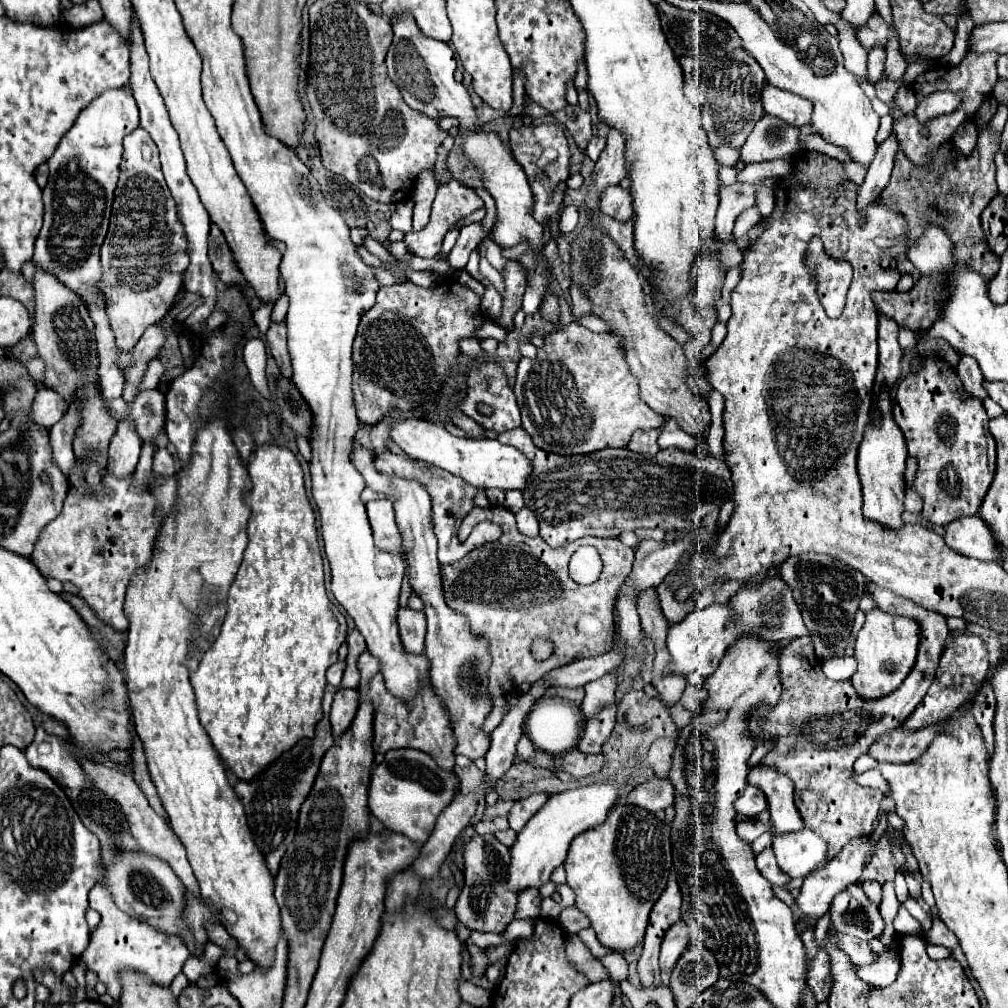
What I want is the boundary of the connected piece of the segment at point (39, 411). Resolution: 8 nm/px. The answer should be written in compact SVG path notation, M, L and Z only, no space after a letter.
M43 387L39 389L33 401L31 417L45 427L53 427L65 415L65 411L67 411L67 403L63 403L63 399L59 399L57 393Z

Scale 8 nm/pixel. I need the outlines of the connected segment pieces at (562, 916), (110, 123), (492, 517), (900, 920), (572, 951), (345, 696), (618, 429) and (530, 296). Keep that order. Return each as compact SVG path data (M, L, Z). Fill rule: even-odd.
M565 907L565 909L559 913L557 923L559 923L559 927L561 927L565 933L577 933L577 931L589 927L589 919L587 919L577 907Z
M127 87L111 89L93 99L75 119L73 127L61 137L55 153L47 159L49 185L43 189L45 217L35 241L33 265L53 273L65 287L81 297L81 287L89 285L93 295L105 305L107 297L99 287L99 251L107 235L113 191L119 177L123 137L139 127L139 109Z
M497 505L487 509L473 507L461 523L459 539L465 541L481 521L497 523L503 531L501 539L473 549L453 565L441 565L441 579L447 605L469 619L475 637L483 637L489 643L493 663L487 673L487 691L491 699L507 697L521 683L539 681L539 677L553 667L599 657L613 649L613 603L615 593L633 567L635 551L631 547L625 547L617 537L583 537L561 549L553 549L539 535L523 535L515 525L515 515ZM581 545L595 545L601 553L603 571L597 583L579 585L569 577L569 559ZM539 637L553 641L553 653L545 661L537 661L531 653L531 645Z
M899 907L899 913L897 913L893 925L895 925L895 931L899 935L913 935L913 937L921 937L923 935L923 929L921 929L919 921L915 917L911 917L903 907Z
M567 935L565 953L567 953L569 963L579 973L583 973L589 979L589 983L601 981L601 979L607 979L609 977L609 973L605 971L605 967L591 955L591 951L581 943L581 939L577 935Z
M339 689L335 693L333 707L329 713L329 721L331 721L331 729L333 729L335 739L351 725L355 711L357 711L357 705L359 705L357 689Z
M571 323L545 337L545 347L537 351L535 359L521 359L517 367L517 383L513 387L517 405L521 409L521 427L531 435L533 443L549 453L575 455L593 453L605 447L627 447L637 429L661 427L665 417L655 413L639 397L639 379L627 369L623 353L623 339L609 333L593 333L583 325Z
M529 289L529 291L525 291L523 307L521 307L521 309L525 311L525 315L527 315L527 317L529 317L529 315L533 315L533 313L539 309L539 299L541 299L541 297L539 297L535 291L531 291L531 289Z

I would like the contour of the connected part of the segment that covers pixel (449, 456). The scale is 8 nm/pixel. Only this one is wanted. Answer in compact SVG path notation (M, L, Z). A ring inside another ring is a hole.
M403 419L391 423L393 441L413 459L427 461L439 469L445 469L473 487L497 487L497 489L523 489L527 483L527 475L531 473L531 463L523 453L519 453L511 445L503 445L497 439L469 439L451 435L441 423L433 423L427 419Z

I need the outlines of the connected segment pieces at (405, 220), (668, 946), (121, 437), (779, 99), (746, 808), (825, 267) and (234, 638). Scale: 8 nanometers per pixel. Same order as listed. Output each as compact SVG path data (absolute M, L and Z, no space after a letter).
M413 199L399 203L397 211L389 217L389 227L397 229L397 231L411 231L411 215L413 215Z
M679 921L667 931L667 935L661 943L659 969L661 971L671 971L675 967L677 959L681 957L681 953L685 951L687 943L689 943L689 927L683 921Z
M121 421L109 445L107 471L119 479L131 477L139 461L139 453L141 453L141 439L135 437L135 431L127 421Z
M765 85L761 101L763 101L765 113L779 117L793 127L803 127L803 125L811 123L813 105L811 105L811 101L807 101L799 95L793 95L793 93L787 93L783 89Z
M747 785L743 795L735 801L735 809L737 809L737 813L743 813L747 817L755 817L763 809L767 809L767 801L763 797L763 791Z
M813 237L807 247L805 267L817 283L817 297L829 317L839 317L845 307L845 295L851 285L851 265L833 259L823 251L819 237Z
M265 443L257 447L253 459L247 463L247 473L251 479L251 489L245 493L245 503L251 509L247 525L249 543L225 599L227 613L221 633L207 651L191 649L191 655L199 659L199 665L195 671L189 671L197 695L199 721L221 759L237 779L243 781L255 777L299 739L313 737L313 727L323 717L321 701L327 685L325 673L337 661L337 649L347 637L346 618L335 609L325 593L315 515L305 495L299 461L287 447Z

